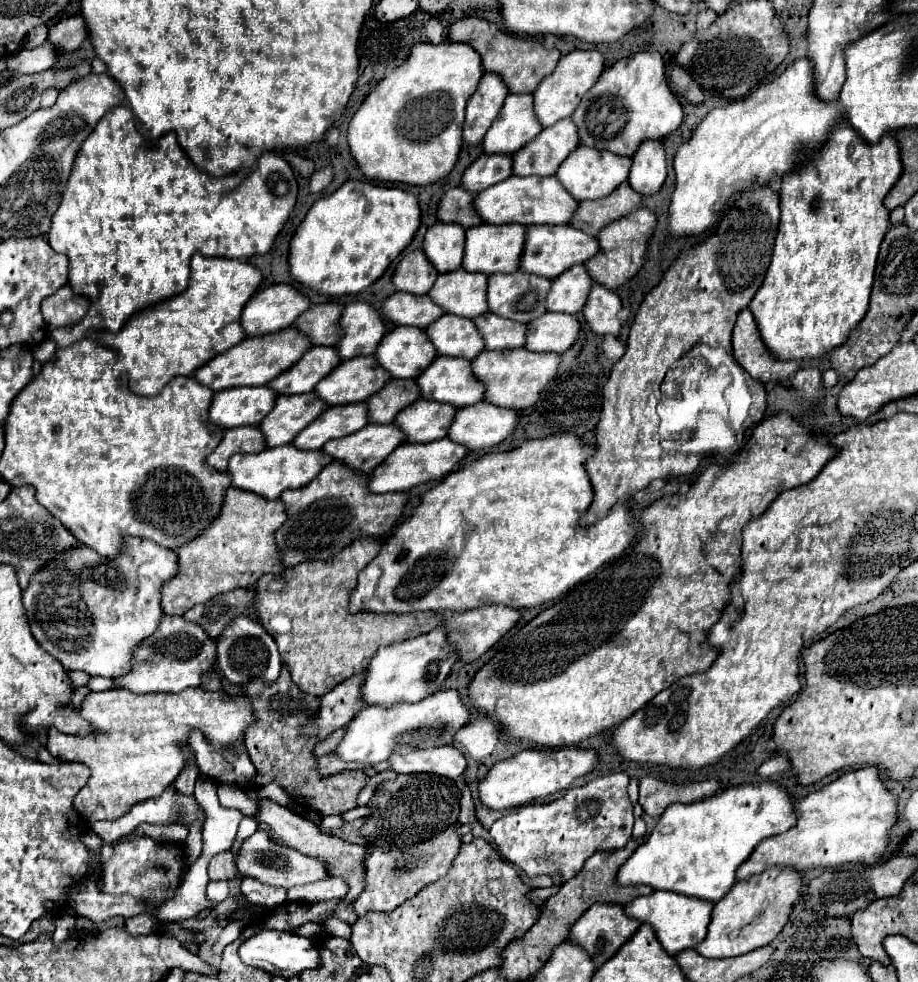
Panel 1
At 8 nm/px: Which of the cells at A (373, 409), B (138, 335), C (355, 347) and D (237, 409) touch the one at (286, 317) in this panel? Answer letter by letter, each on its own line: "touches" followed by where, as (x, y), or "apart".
A: apart
B: touches (242, 310)
C: apart
D: apart

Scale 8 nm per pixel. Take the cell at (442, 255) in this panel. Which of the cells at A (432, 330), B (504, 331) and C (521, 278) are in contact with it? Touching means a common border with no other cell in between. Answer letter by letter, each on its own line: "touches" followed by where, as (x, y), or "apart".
A: apart
B: apart
C: apart

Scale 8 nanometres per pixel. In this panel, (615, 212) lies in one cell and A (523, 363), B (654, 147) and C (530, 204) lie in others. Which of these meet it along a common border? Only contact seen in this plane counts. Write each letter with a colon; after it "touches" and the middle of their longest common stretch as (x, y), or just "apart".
A: apart
B: touches (633, 189)
C: touches (572, 214)

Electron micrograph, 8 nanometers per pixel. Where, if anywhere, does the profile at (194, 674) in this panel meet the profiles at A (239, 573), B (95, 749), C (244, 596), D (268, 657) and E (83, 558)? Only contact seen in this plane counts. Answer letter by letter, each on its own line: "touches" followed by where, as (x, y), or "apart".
A: touches (172, 615)
B: touches (155, 692)
C: touches (200, 627)
D: touches (215, 651)
E: touches (129, 669)

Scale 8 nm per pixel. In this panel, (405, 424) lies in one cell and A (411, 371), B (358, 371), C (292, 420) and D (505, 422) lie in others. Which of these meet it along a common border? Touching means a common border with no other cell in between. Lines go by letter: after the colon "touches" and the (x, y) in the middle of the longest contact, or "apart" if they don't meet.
A: apart
B: apart
C: apart
D: touches (450, 422)

